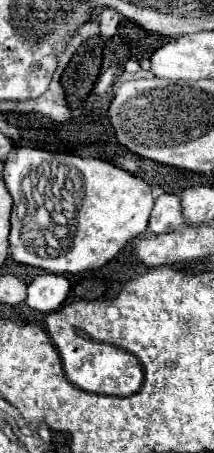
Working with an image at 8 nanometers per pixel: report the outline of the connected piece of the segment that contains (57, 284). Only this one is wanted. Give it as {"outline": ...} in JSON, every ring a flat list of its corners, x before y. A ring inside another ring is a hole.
{"outline":[[40,274,28,286,26,304,38,312,56,312,70,294,70,282,64,276]]}

